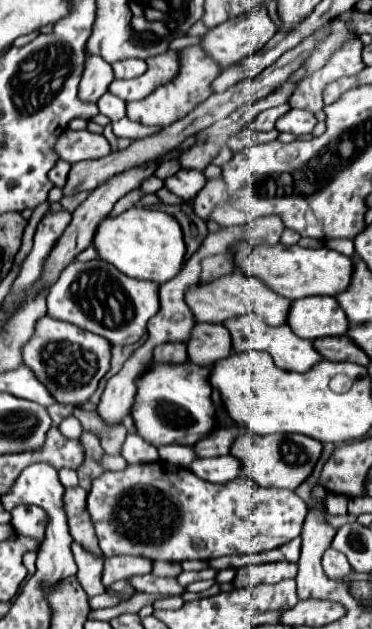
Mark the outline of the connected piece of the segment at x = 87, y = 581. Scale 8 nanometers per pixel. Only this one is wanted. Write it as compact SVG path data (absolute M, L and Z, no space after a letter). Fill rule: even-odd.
M72 541L72 555L74 555L74 561L76 565L80 567L78 569L78 581L82 585L82 589L86 591L88 597L94 597L94 595L100 595L106 591L106 587L102 585L100 581L100 575L102 575L102 563L104 563L104 557L98 557L94 553L90 553L88 549L84 549L80 543Z

